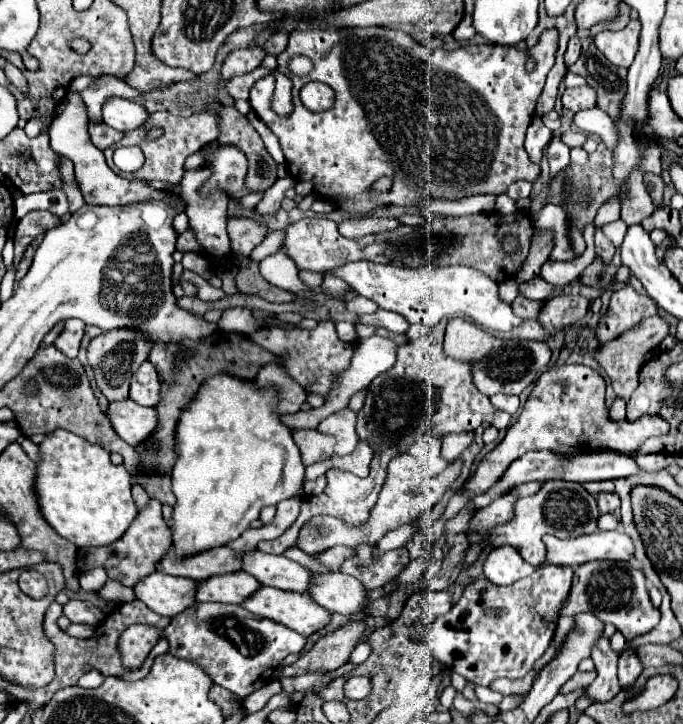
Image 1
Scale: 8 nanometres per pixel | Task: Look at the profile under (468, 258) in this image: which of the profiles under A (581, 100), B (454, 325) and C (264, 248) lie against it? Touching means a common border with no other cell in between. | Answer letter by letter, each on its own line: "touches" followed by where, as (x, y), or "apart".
A: apart
B: apart
C: touches (282, 240)

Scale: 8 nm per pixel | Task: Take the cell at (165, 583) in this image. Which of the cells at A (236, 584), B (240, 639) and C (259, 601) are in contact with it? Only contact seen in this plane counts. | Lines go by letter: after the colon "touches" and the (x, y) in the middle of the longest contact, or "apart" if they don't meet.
A: touches (195, 591)
B: touches (184, 610)
C: apart

